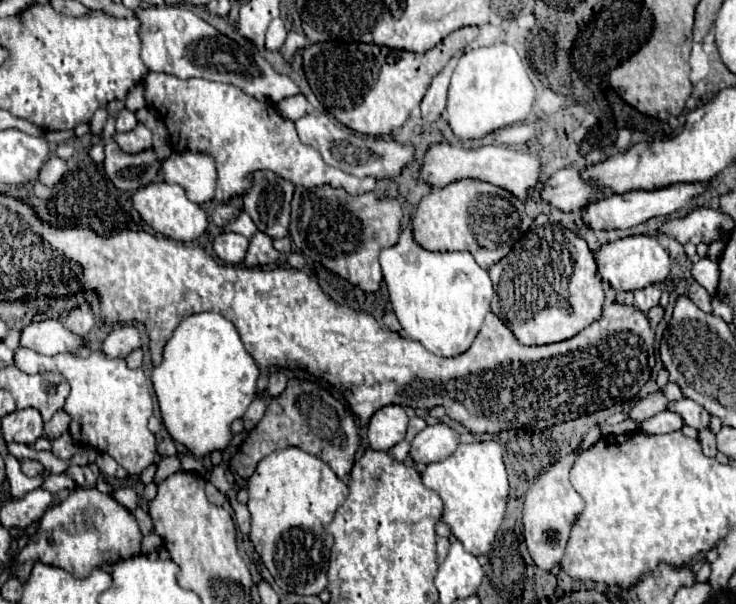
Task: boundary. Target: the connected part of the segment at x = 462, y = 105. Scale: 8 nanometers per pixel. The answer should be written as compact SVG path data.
M512 45L468 49L452 75L448 89L448 123L458 139L480 139L500 127L524 121L534 103L534 85Z

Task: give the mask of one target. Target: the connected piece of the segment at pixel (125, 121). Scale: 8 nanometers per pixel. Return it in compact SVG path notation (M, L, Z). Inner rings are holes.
M128 109L120 111L120 115L118 115L118 119L116 119L116 131L118 131L118 133L128 133L128 131L132 131L136 125L138 125L138 121L136 121L136 117L134 117L132 111L128 111Z

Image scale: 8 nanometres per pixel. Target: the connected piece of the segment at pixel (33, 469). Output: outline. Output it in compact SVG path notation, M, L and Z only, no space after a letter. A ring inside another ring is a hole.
M20 459L20 467L22 467L22 473L28 475L28 477L36 477L36 475L40 475L44 471L42 463L32 461L32 459Z

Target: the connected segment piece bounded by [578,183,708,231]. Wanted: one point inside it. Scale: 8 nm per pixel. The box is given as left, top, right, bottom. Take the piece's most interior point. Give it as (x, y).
(624, 211)

